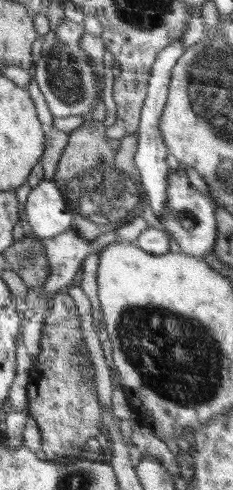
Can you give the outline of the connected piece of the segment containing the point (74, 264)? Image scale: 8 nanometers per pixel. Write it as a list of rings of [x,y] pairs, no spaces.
[[[72,228],[51,238],[41,238],[51,273],[43,283],[45,292],[40,293],[40,296],[52,298],[56,293],[64,292],[72,285],[75,274],[82,268],[83,260],[108,244],[115,243],[115,240],[115,232],[86,240]]]

